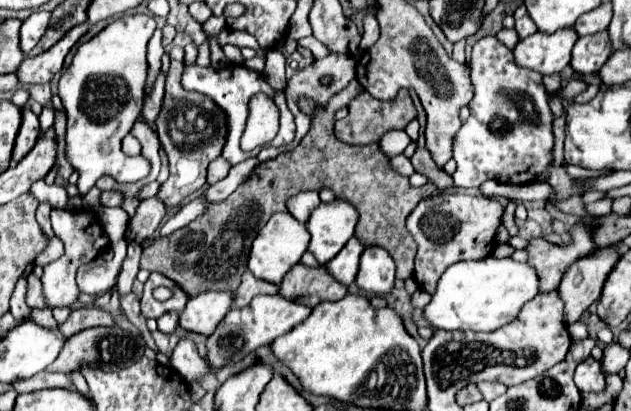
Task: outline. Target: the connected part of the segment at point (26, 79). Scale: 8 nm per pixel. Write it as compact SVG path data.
M82 23L78 27L72 27L54 47L50 47L48 51L40 53L38 57L24 57L24 61L20 63L16 75L20 83L28 83L28 85L44 85L50 83L50 79L62 69L64 57L68 55L68 51L72 49L72 45L90 29L90 23Z

